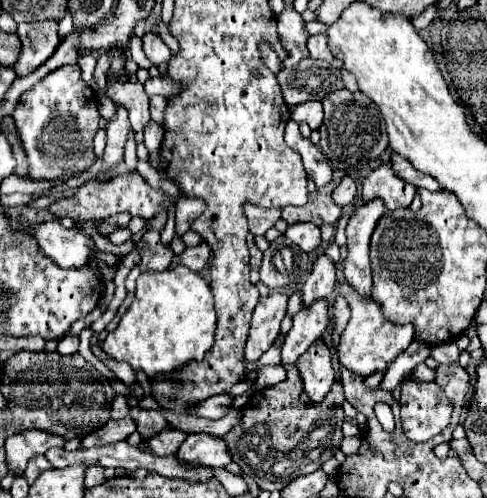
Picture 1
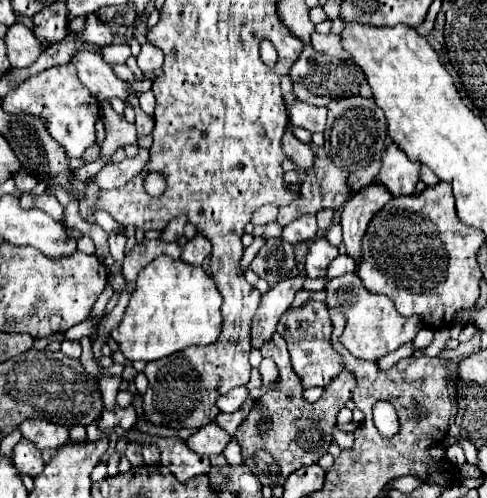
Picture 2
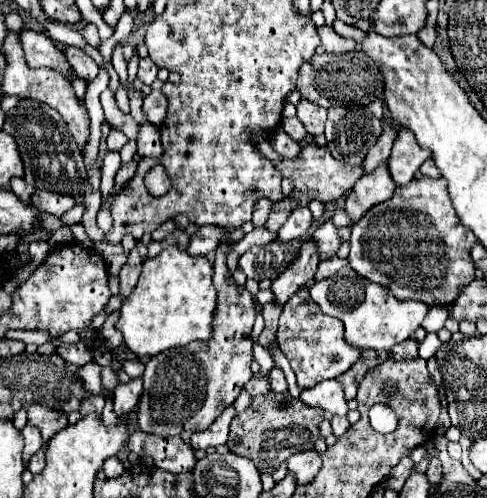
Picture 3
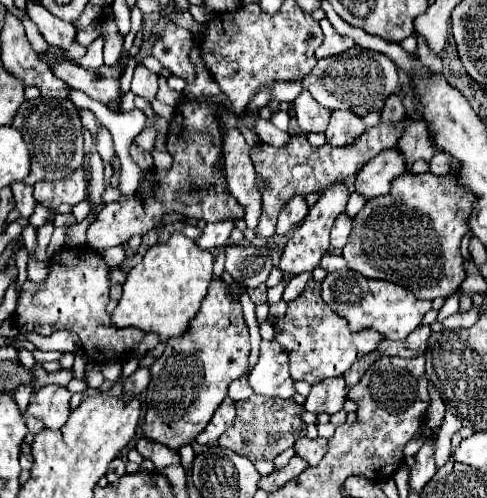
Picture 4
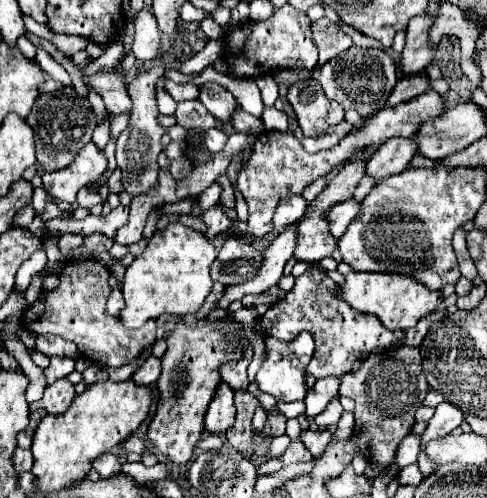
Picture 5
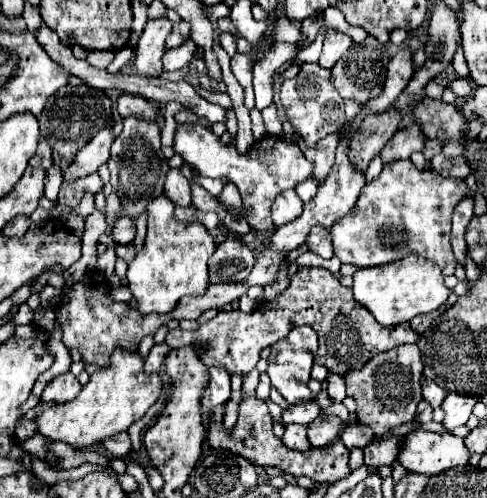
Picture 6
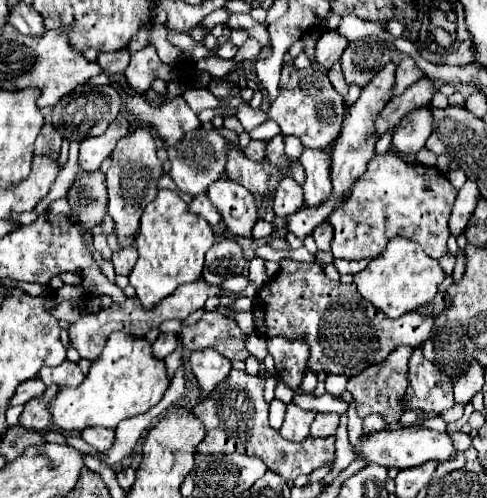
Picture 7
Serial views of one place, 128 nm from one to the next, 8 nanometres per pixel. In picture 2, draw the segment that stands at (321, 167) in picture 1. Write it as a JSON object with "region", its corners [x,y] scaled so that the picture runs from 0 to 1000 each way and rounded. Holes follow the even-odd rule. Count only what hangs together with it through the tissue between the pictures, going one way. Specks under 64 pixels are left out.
{"region":[[[587,261],[583,277],[579,277],[579,297],[583,297],[583,305],[591,309],[591,317],[595,317],[604,329],[612,329],[612,333],[624,337],[624,341],[641,337],[649,309],[641,305],[641,297],[637,297],[632,289],[620,289],[595,261]]]}

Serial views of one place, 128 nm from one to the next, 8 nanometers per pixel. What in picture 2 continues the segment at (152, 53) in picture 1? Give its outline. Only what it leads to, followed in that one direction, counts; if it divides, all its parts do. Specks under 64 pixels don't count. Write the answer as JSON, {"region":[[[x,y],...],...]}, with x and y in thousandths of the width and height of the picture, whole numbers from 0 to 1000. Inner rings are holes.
{"region":[[[312,84],[292,88],[292,100],[283,108],[283,133],[292,145],[312,145],[329,137],[333,124],[337,124],[337,104],[329,104],[329,96],[320,96]]]}

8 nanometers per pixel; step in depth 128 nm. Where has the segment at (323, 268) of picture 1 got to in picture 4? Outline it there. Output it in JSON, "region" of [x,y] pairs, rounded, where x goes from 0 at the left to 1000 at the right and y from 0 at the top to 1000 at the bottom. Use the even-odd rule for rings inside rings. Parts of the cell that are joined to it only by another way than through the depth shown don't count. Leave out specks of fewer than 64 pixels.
{"region":[[[698,430],[690,442],[686,442],[686,454],[682,454],[682,470],[678,470],[678,498],[690,502],[690,498],[706,498],[715,474],[719,474],[719,458],[723,458],[723,442],[710,434],[710,430]]]}

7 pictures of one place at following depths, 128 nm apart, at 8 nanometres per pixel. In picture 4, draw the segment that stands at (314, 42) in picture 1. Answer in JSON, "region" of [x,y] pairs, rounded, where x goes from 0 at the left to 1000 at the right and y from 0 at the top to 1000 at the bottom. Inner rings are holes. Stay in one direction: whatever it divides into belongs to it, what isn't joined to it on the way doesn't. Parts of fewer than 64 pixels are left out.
{"region":[[[669,36],[657,44],[657,52],[661,52],[661,64],[665,64],[665,84],[661,84],[661,92],[649,100],[649,112],[653,112],[653,116],[690,112],[690,108],[698,108],[698,104],[706,104],[706,100],[715,100],[715,96],[727,92],[727,80],[698,72]]]}

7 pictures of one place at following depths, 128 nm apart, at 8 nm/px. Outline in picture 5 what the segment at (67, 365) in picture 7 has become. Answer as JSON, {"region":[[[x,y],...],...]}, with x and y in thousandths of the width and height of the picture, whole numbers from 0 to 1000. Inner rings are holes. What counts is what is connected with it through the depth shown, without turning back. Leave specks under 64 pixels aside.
{"region":[[[123,759],[123,763],[94,775],[90,795],[78,807],[62,811],[62,827],[86,819],[86,823],[94,823],[99,831],[111,831],[111,835],[131,831],[140,823],[140,815],[148,811],[152,795],[156,795],[152,771],[140,759]]]}

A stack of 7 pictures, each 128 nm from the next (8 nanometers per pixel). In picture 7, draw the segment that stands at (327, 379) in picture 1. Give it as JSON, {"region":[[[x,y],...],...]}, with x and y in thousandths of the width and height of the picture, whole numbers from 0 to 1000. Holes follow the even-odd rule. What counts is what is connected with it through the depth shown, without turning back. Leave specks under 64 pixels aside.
{"region":[[[579,522],[575,546],[522,598],[522,663],[546,679],[587,675],[604,683],[624,675],[637,691],[632,739],[641,747],[731,755],[747,739],[789,727],[821,691],[858,699],[883,679],[887,659],[891,639],[862,635],[858,627],[813,643],[793,639],[731,586],[727,570],[678,562],[645,526]],[[423,627],[402,651],[378,655],[366,667],[366,683],[386,707],[411,699],[439,699],[468,723],[497,727],[509,719],[509,703],[501,695],[505,679],[509,671],[493,663],[489,647],[452,627]]]}

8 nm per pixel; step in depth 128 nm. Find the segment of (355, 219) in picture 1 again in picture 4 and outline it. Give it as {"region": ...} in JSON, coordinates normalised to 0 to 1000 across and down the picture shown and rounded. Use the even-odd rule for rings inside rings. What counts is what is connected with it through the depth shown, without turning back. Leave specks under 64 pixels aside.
{"region":[[[817,297],[784,301],[772,317],[764,317],[731,353],[727,382],[743,390],[752,402],[776,398],[801,386],[801,369],[813,353],[830,349],[830,317]]]}

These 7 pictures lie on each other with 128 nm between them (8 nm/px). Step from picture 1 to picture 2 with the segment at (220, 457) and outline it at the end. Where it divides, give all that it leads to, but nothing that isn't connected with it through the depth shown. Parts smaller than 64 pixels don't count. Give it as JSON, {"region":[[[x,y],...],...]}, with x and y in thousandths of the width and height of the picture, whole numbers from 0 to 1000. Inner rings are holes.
{"region":[[[423,851],[419,859],[407,859],[386,884],[386,900],[398,904],[402,912],[419,912],[419,916],[431,916],[431,912],[456,912],[460,900],[468,896],[476,880],[468,876],[468,867],[460,867],[448,851]]]}

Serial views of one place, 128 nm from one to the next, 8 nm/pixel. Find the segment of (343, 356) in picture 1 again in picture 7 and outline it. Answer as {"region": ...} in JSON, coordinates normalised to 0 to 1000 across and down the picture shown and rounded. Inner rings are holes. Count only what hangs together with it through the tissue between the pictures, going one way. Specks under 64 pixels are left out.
{"region":[[[805,478],[797,498],[764,522],[743,546],[727,554],[727,570],[739,594],[772,614],[776,627],[793,631],[797,639],[821,639],[825,631],[854,627],[862,614],[883,610],[887,598],[899,590],[899,574],[912,562],[912,546],[895,522],[871,510],[858,490],[846,490],[830,478]]]}

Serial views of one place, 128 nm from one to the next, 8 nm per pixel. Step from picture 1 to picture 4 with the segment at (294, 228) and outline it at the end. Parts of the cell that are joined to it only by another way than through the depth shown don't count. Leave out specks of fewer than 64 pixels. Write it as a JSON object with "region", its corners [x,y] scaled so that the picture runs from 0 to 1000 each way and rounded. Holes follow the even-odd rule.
{"region":[[[604,394],[600,402],[591,402],[575,426],[571,450],[567,450],[567,470],[571,474],[587,474],[595,462],[604,462],[608,454],[616,454],[624,446],[624,434],[632,430],[632,410],[624,402],[624,394]]]}

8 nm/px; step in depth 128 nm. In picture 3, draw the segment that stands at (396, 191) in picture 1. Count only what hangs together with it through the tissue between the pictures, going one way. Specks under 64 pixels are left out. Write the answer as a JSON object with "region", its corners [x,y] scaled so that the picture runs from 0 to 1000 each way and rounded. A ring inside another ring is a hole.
{"region":[[[821,257],[817,261],[817,273],[809,281],[809,293],[805,293],[805,309],[797,317],[797,345],[809,361],[813,373],[830,373],[838,369],[854,341],[879,321],[879,301],[867,301],[846,265]]]}

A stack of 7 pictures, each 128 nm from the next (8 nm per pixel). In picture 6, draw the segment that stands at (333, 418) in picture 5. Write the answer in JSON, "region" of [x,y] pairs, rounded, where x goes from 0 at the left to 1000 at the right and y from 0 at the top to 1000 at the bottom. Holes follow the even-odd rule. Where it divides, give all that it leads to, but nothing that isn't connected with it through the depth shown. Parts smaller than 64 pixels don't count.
{"region":[[[678,751],[674,755],[674,775],[669,787],[678,795],[682,807],[702,807],[710,799],[710,783],[706,783],[706,763],[694,751]]]}

